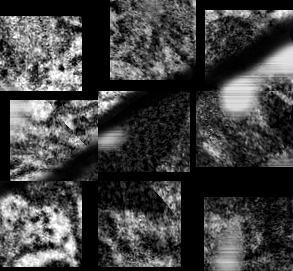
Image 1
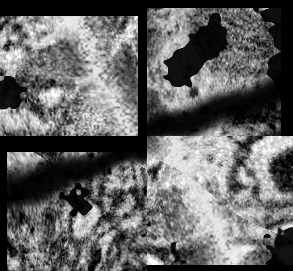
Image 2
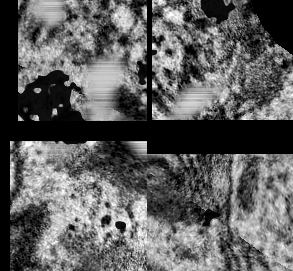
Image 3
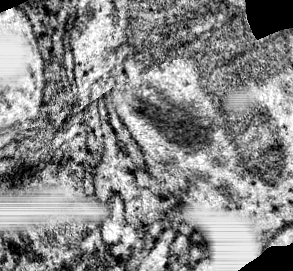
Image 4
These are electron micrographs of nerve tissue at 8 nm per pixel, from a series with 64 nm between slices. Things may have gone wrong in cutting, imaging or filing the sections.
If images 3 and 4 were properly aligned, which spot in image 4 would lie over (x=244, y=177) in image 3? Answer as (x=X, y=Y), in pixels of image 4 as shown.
(x=30, y=93)

